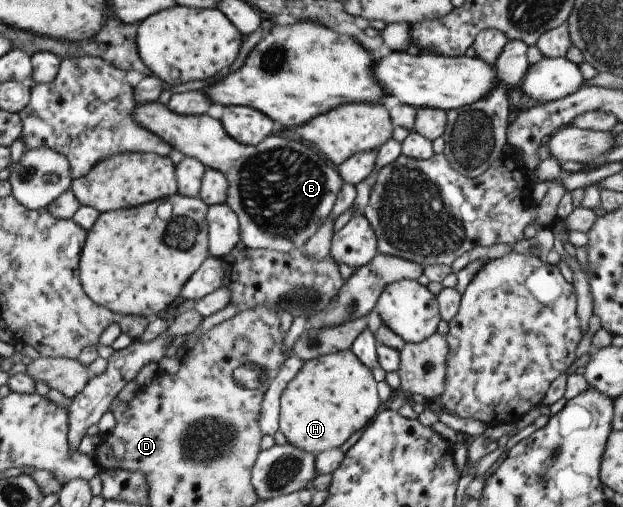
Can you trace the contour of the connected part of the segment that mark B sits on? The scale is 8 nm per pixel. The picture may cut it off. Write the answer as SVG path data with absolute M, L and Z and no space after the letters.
M152 101L133 108L137 125L155 134L172 148L201 162L206 169L221 172L227 180L225 203L234 211L239 222L240 242L250 250L276 251L285 253L300 248L326 222L343 180L332 166L324 163L324 157L301 141L287 140L268 135L257 145L240 144L230 138L222 123L206 113L203 115L179 115L158 101Z

